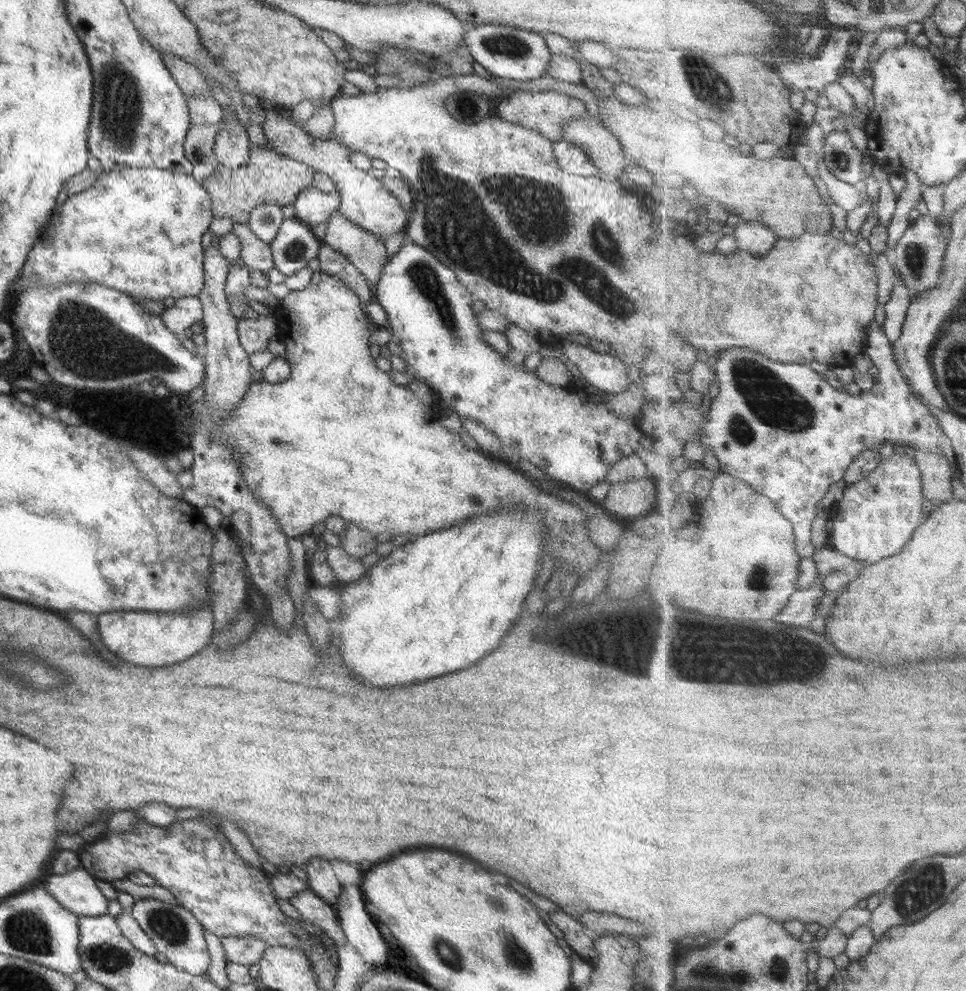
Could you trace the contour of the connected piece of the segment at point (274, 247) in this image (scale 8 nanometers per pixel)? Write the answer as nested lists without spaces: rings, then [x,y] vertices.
[[[294,217],[284,218],[269,244],[273,267],[283,276],[290,276],[317,258],[319,246],[309,226]]]

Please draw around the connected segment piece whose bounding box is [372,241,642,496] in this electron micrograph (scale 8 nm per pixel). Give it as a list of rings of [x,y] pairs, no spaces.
[[[403,242],[401,248],[399,248],[391,259],[387,260],[385,267],[381,269],[381,273],[379,274],[377,285],[372,289],[372,299],[379,303],[381,310],[385,312],[388,326],[386,330],[400,342],[402,352],[399,357],[408,362],[413,371],[415,371],[415,374],[417,374],[418,380],[423,382],[431,392],[435,392],[446,403],[447,408],[456,412],[460,418],[470,418],[475,422],[480,422],[487,430],[490,430],[500,440],[501,450],[499,455],[507,458],[507,460],[513,460],[511,465],[515,465],[518,458],[528,460],[535,468],[538,468],[546,474],[549,479],[560,483],[572,496],[583,496],[591,486],[595,486],[599,481],[605,480],[605,475],[610,464],[634,452],[638,452],[638,440],[642,432],[634,425],[633,420],[623,420],[617,417],[614,413],[608,411],[604,405],[593,400],[593,397],[585,390],[579,392],[579,389],[571,390],[571,388],[565,386],[548,385],[537,379],[534,372],[525,373],[521,367],[522,364],[520,366],[513,366],[507,362],[503,362],[501,360],[501,354],[497,354],[481,339],[481,329],[478,327],[475,316],[470,309],[470,305],[473,303],[471,295],[459,285],[459,282],[455,279],[455,275],[453,275],[453,272],[449,268],[440,264],[432,254],[429,254],[425,249],[417,246],[415,243]]]

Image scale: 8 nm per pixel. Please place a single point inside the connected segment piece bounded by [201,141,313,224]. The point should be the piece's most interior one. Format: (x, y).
(267, 178)

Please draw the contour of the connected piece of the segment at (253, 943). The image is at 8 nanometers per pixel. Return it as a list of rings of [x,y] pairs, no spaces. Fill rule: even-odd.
[[[252,936],[222,937],[220,943],[227,963],[237,963],[247,967],[258,963],[263,949],[267,946],[260,938]]]

